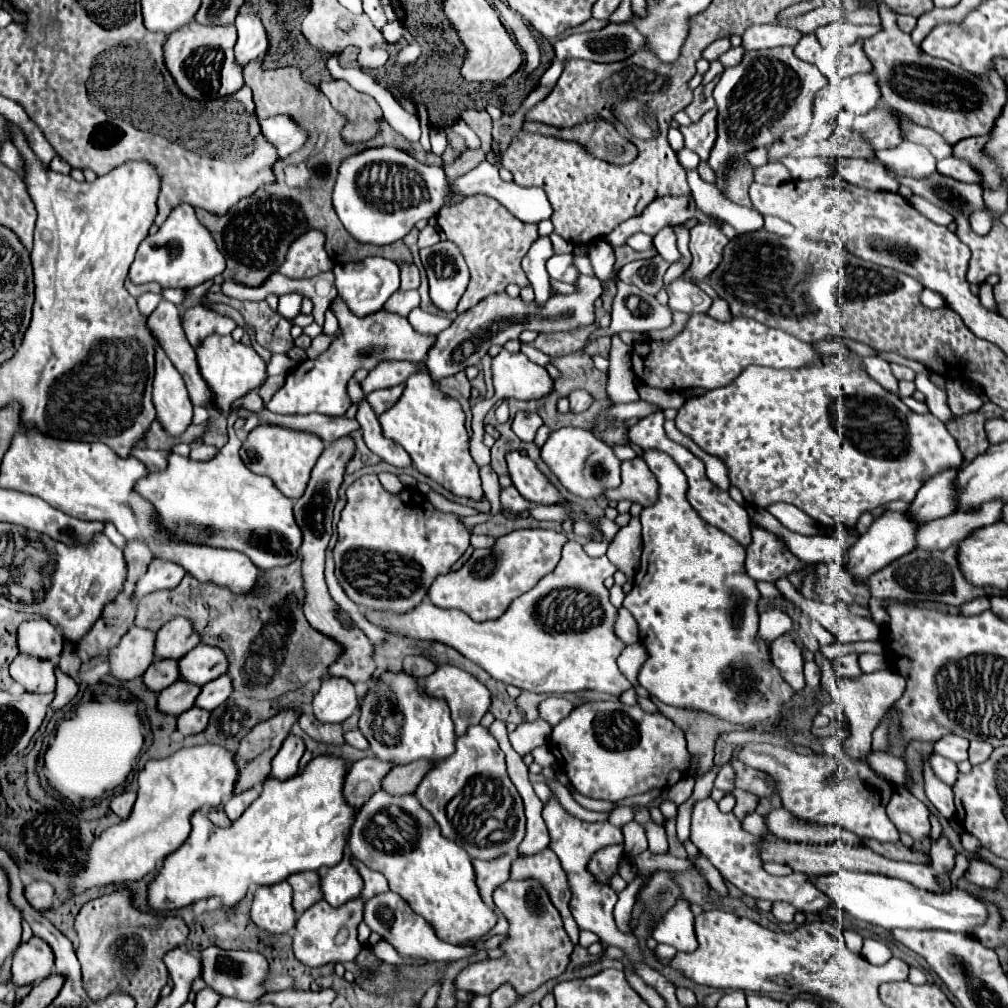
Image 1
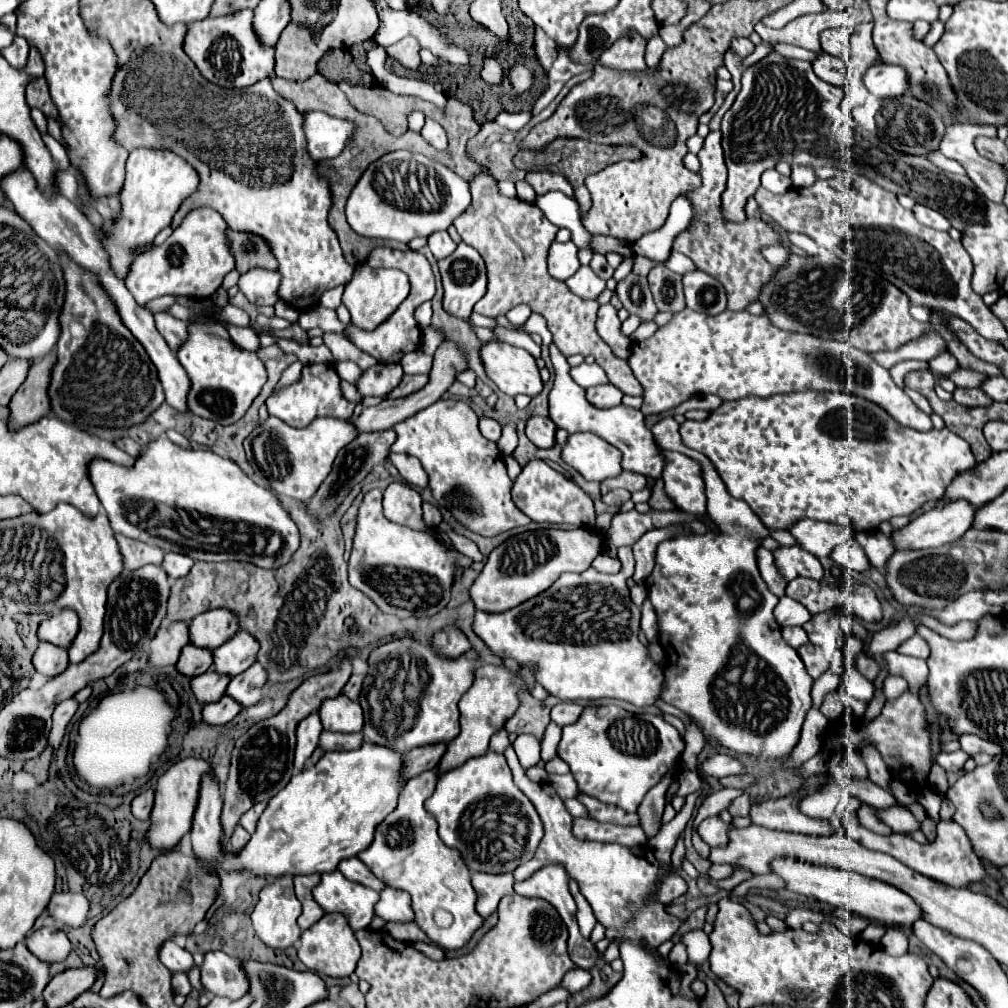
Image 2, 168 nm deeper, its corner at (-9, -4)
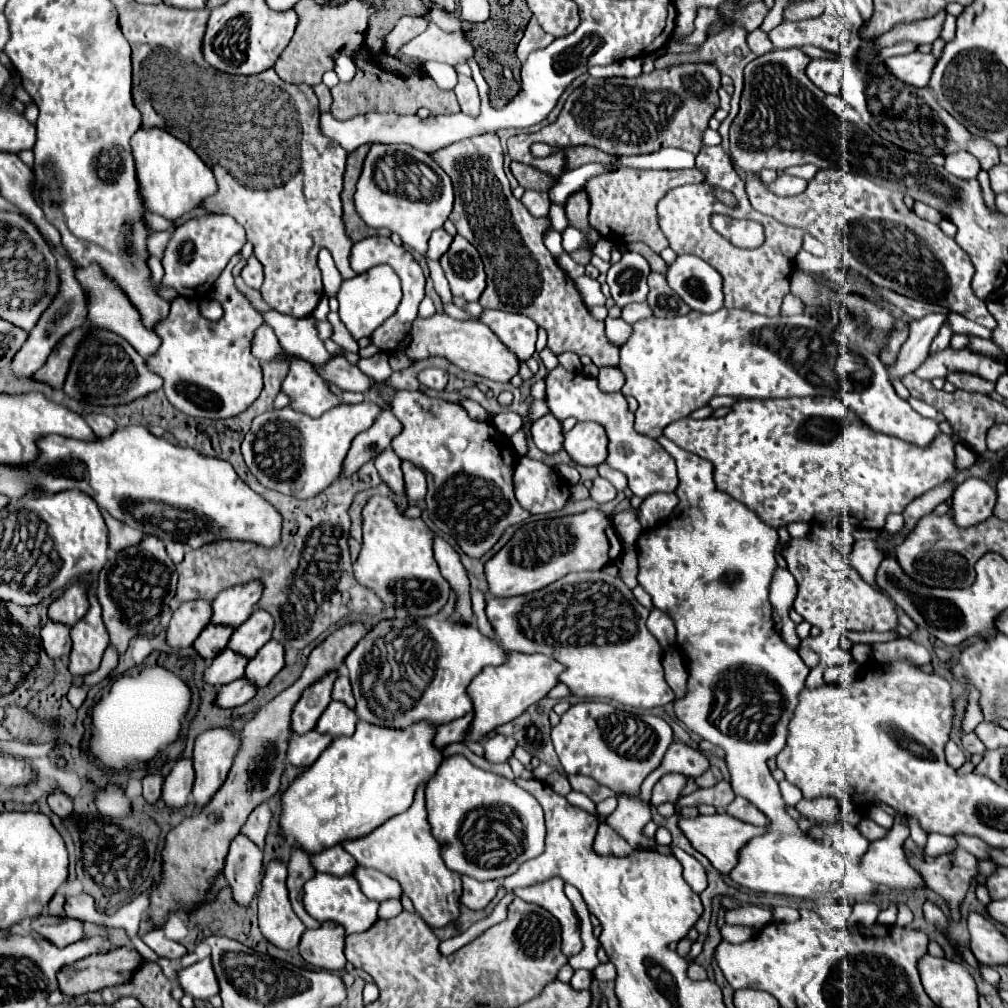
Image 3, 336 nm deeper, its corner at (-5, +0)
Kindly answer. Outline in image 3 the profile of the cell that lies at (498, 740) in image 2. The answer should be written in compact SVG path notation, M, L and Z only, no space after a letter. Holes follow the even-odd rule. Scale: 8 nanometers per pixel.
M493 735L485 745L485 759L489 763L507 763L515 751L515 739L505 735Z

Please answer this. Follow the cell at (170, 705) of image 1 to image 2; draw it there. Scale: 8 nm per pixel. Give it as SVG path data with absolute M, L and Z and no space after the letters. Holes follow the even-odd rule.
M207 671L205 675L191 679L191 691L201 705L207 705L207 703L213 703L215 699L219 699L225 693L225 687L227 687L229 681L231 681L231 677L227 677L227 675Z

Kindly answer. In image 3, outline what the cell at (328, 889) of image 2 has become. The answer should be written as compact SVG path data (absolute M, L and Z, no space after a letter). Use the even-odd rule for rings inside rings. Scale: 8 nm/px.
M317 873L313 879L309 879L305 883L303 889L305 889L305 895L303 895L303 907L305 907L305 911L313 919L317 919L319 923L323 923L323 921L335 921L335 923L343 925L347 935L367 931L379 919L379 915L377 915L379 901L367 899L353 875L335 877L335 875L329 875L329 873Z

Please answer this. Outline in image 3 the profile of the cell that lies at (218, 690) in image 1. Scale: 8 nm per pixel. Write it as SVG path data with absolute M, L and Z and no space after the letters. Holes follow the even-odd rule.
M271 639L267 645L263 645L259 649L259 653L249 661L247 669L245 669L245 677L253 683L257 683L259 687L267 685L281 669L285 667L285 651L281 643L275 643L275 639Z

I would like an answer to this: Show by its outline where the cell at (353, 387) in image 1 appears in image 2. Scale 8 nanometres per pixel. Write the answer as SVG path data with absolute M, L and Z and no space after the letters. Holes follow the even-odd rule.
M342 361L335 365L335 369L341 379L355 385L356 381L362 374L362 370L359 366L351 361Z

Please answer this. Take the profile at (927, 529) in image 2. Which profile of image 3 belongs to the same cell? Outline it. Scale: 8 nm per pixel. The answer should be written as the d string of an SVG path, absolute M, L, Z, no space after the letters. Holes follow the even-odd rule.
M969 477L953 493L953 513L959 527L971 527L993 515L997 503L995 485L985 479Z

